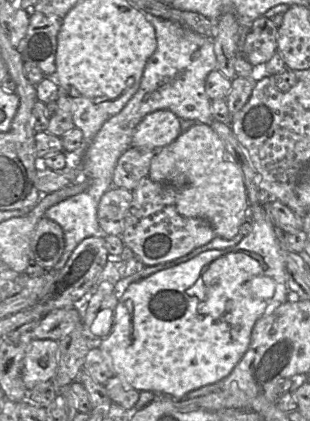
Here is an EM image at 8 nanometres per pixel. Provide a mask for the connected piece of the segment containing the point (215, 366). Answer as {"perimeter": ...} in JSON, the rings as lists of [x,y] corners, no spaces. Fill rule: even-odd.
{"perimeter":[[[262,203],[250,205],[249,215],[253,219],[252,231],[236,245],[201,252],[186,262],[152,273],[127,287],[113,310],[111,330],[99,344],[110,358],[115,375],[139,392],[151,391],[183,398],[193,390],[224,380],[232,372],[249,347],[256,321],[291,295],[286,285],[284,260],[277,245],[276,226]],[[255,276],[268,276],[275,281],[271,298],[252,295],[250,281]],[[192,284],[198,285],[204,300],[187,293]]]}

